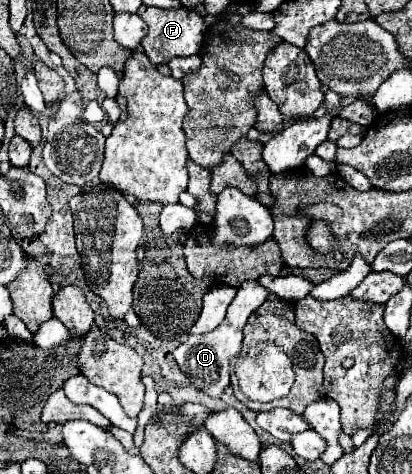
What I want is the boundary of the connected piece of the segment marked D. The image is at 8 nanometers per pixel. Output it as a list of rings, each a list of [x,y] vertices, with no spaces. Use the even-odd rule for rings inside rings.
[[[245,281],[245,285],[239,287],[237,297],[233,299],[233,303],[229,305],[225,321],[217,329],[213,329],[211,333],[205,333],[205,335],[189,335],[173,351],[173,357],[175,357],[177,365],[181,367],[181,371],[191,375],[195,385],[201,391],[205,391],[207,395],[211,395],[211,397],[221,397],[223,395],[225,387],[229,385],[229,361],[233,357],[237,357],[239,351],[241,351],[245,321],[255,309],[259,309],[265,303],[267,297],[269,297],[269,289],[265,289],[259,281]]]

